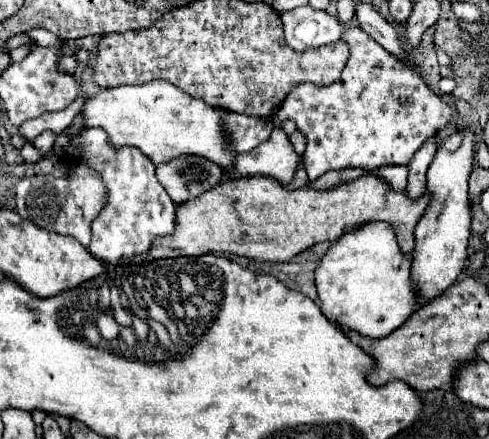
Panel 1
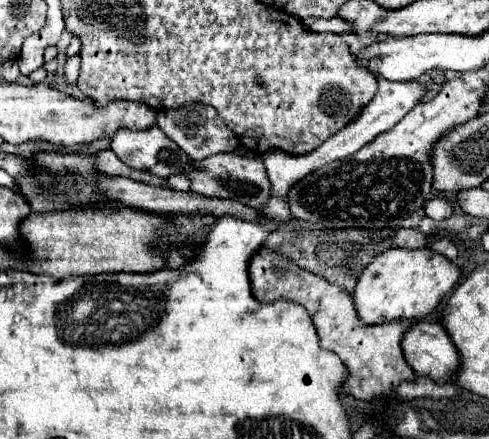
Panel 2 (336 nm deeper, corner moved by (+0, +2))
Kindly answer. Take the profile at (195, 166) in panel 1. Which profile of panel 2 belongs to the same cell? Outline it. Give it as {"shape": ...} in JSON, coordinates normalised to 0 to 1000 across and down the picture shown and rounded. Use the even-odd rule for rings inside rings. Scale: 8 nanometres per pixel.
{"shape":[[[309,287],[301,296],[264,296],[264,292],[247,292],[243,305],[231,310],[227,319],[227,342],[239,351],[239,360],[247,369],[256,369],[264,383],[276,387],[297,387],[309,392],[317,401],[333,401],[346,405],[354,396],[370,396],[374,383],[391,369],[382,360],[382,351],[362,337],[362,328],[354,319],[346,319],[321,287]]]}

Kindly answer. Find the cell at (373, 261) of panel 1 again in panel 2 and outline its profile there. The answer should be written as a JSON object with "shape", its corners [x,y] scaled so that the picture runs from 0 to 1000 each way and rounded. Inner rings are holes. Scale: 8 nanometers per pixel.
{"shape":[[[804,565],[767,583],[767,592],[738,620],[722,683],[734,724],[751,738],[783,738],[812,724],[865,729],[935,651],[939,633],[943,615],[898,574],[877,565]]]}

